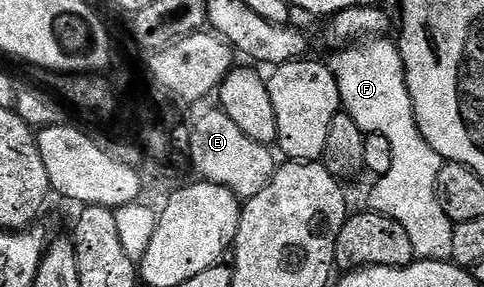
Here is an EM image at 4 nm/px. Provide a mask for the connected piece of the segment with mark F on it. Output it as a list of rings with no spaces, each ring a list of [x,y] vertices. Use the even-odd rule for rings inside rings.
[[[378,37],[372,41],[357,41],[352,45],[342,46],[338,50],[341,52],[333,60],[328,60],[327,66],[337,82],[343,111],[354,119],[355,125],[365,135],[382,135],[387,137],[387,142],[391,145],[391,169],[387,169],[387,173],[374,182],[377,184],[369,195],[368,210],[391,217],[391,221],[399,221],[418,260],[443,263],[452,260],[453,257],[451,237],[455,226],[447,217],[447,213],[443,213],[437,196],[437,178],[443,160],[435,149],[431,149],[431,145],[417,129],[413,118],[413,102],[409,99],[409,90],[405,88],[399,51],[394,44],[392,47],[389,41],[388,38]]]

